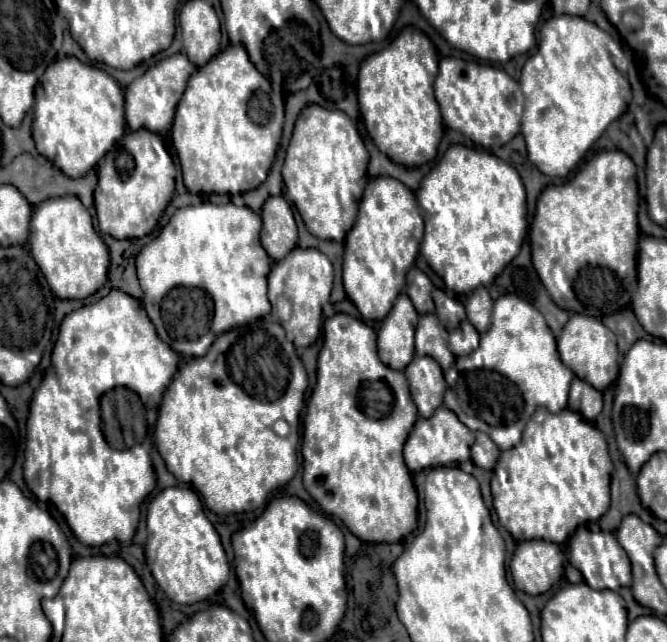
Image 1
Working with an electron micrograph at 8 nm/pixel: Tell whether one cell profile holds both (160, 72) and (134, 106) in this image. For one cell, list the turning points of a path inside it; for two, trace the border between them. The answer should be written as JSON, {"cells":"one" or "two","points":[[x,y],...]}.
{"cells":"one","points":[[148,75],[134,101]]}

